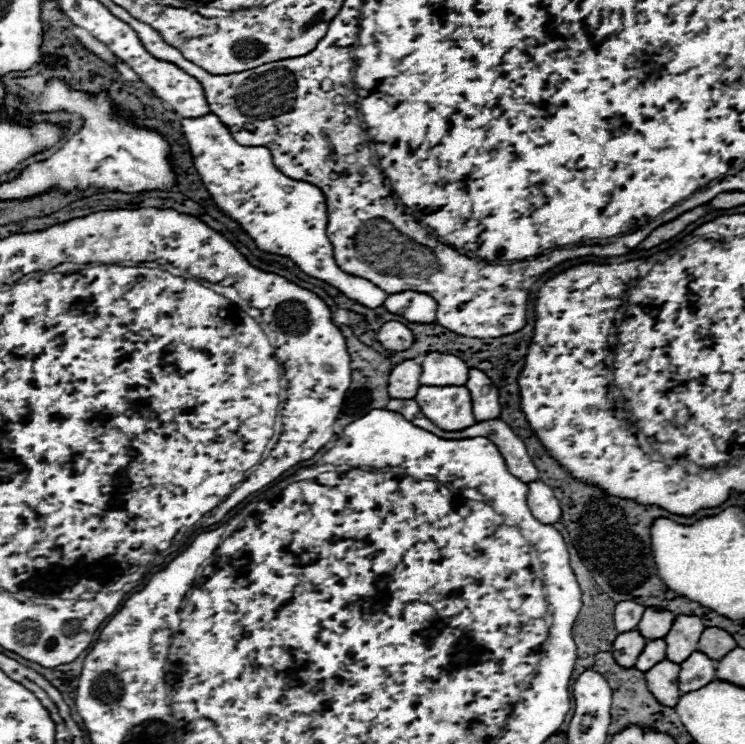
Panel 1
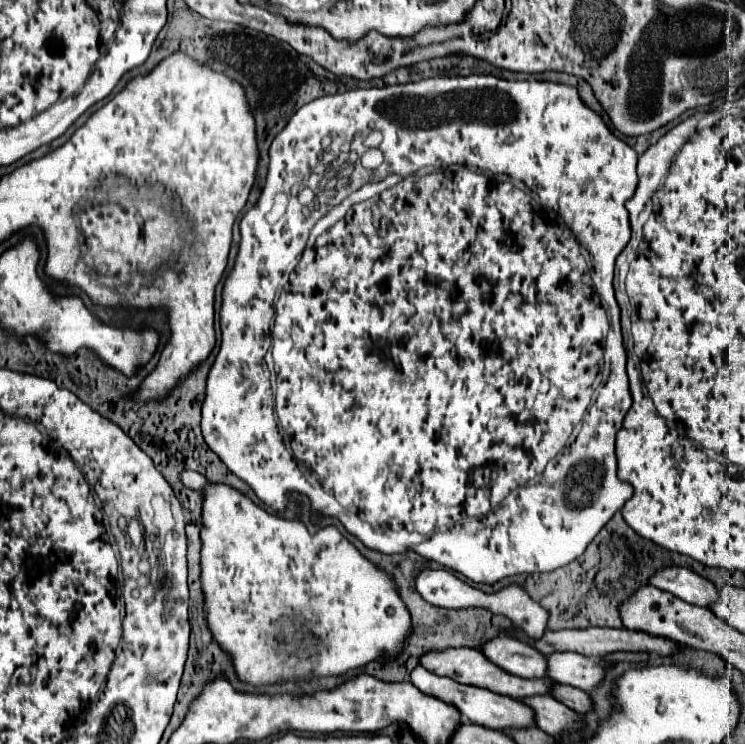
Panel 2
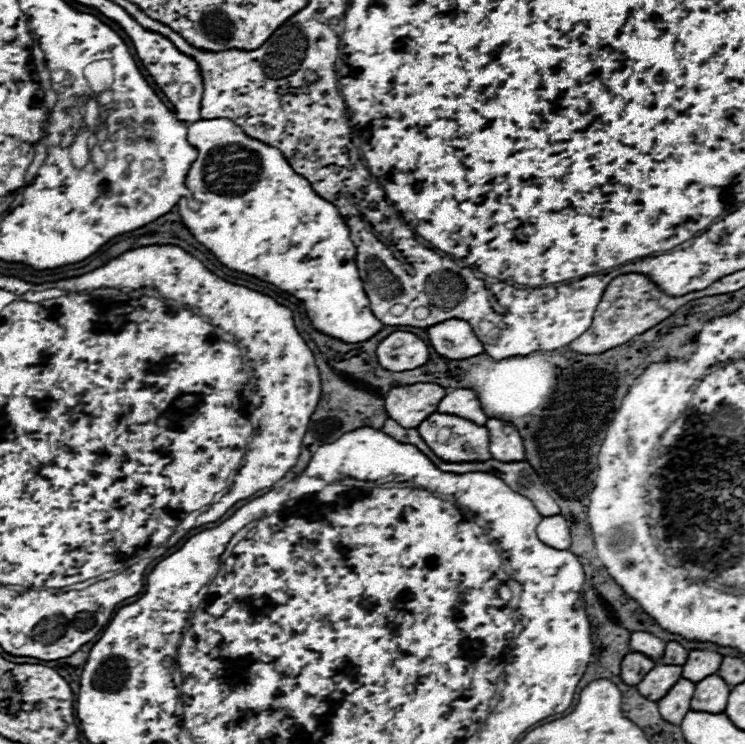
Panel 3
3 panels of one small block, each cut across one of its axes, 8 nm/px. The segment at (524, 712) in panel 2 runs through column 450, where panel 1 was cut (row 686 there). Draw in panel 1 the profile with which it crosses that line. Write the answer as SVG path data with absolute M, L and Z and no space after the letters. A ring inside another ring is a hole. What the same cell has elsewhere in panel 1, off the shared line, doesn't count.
M694 652L688 660L680 664L678 688L682 688L684 694L700 690L712 680L716 680L716 662L706 658L702 652Z

